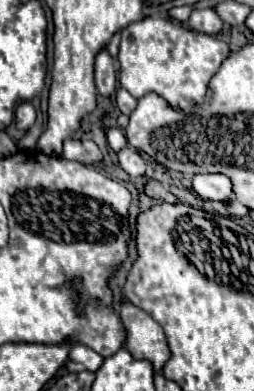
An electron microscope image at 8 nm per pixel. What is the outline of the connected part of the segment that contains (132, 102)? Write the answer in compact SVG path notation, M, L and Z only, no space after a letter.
M120 87L120 89L116 89L116 105L118 105L118 109L124 113L124 115L130 115L136 107L138 107L138 99L136 97L132 97L124 87Z

